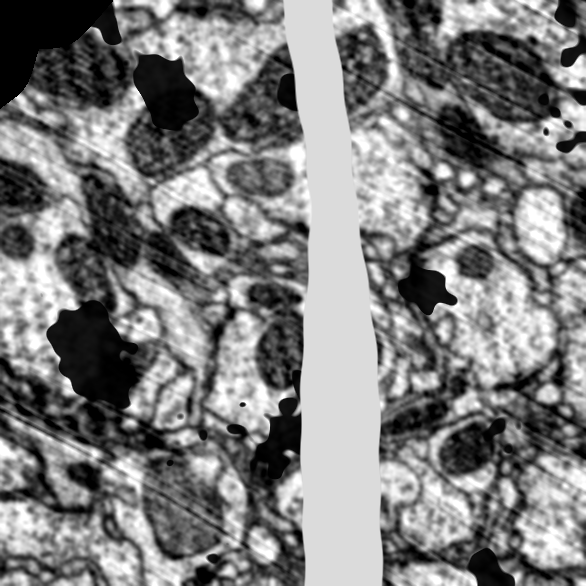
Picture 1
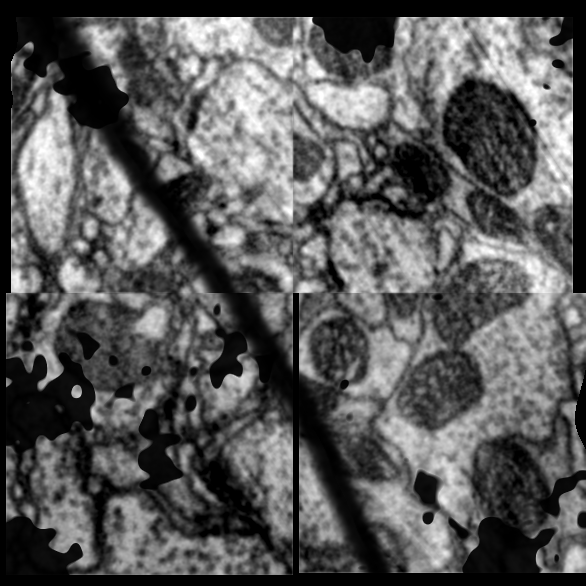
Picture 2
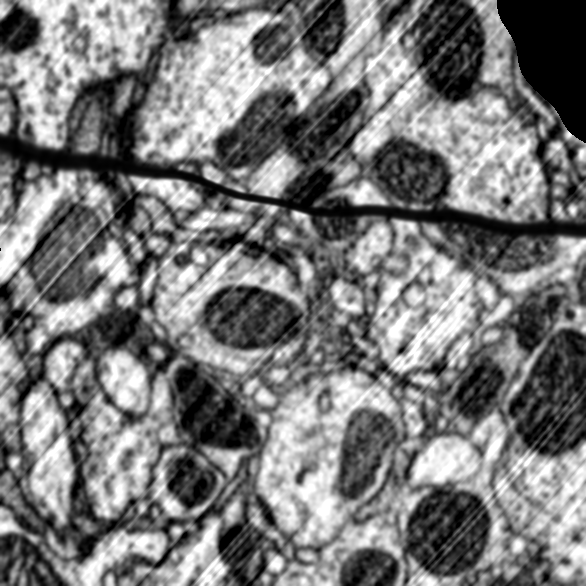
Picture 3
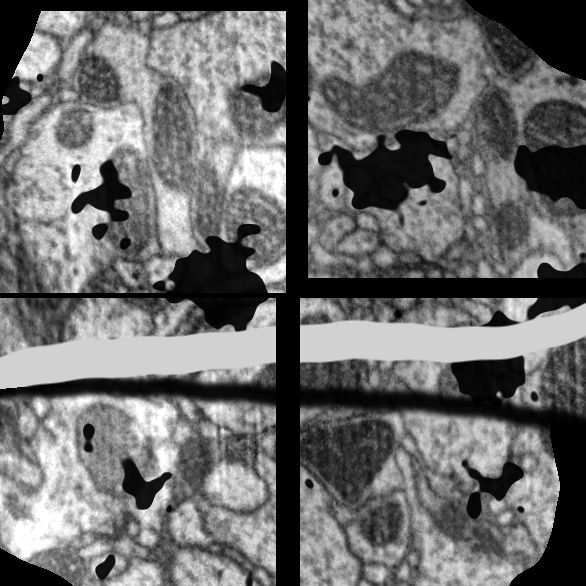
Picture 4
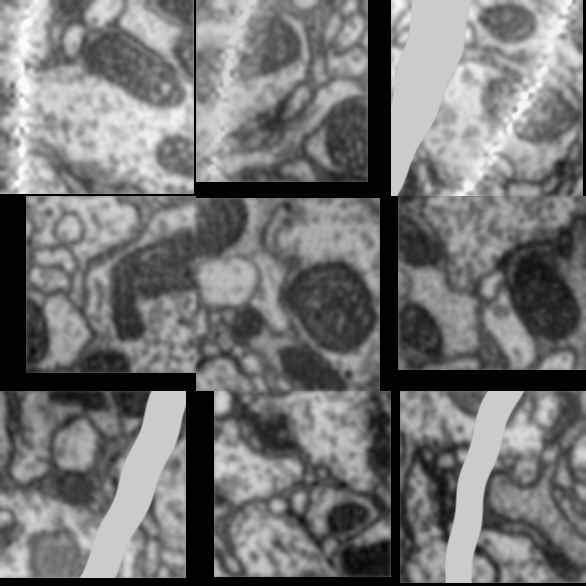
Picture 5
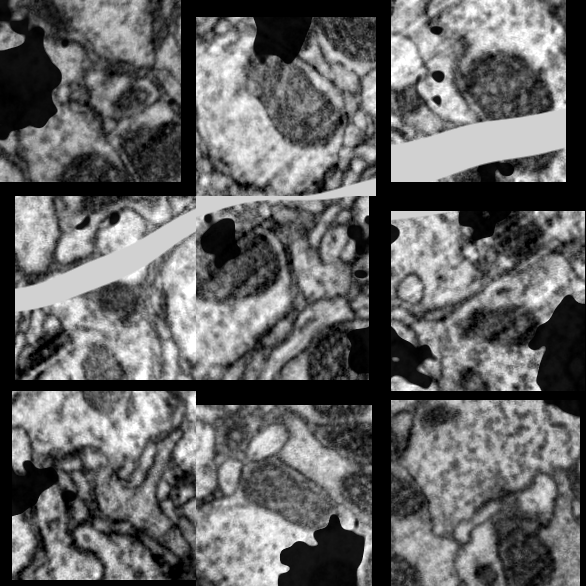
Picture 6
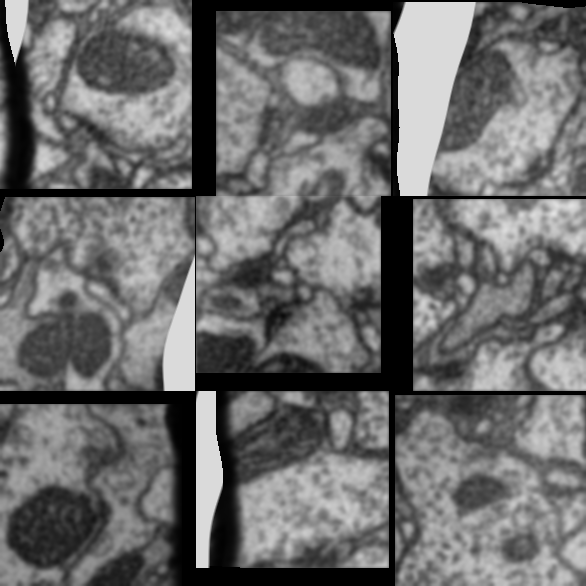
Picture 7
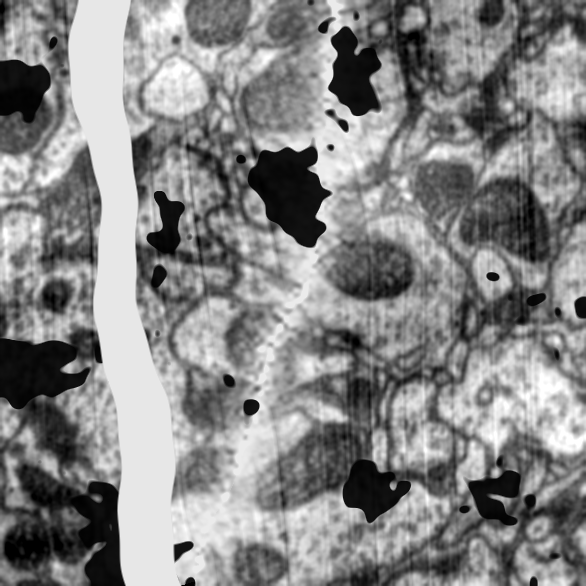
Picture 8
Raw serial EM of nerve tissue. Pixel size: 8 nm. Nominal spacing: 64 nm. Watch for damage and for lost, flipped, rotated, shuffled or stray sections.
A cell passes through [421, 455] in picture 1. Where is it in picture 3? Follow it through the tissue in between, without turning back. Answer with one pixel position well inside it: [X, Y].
[168, 435]

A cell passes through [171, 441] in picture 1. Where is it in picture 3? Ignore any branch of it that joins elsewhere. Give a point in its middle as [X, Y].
[134, 244]

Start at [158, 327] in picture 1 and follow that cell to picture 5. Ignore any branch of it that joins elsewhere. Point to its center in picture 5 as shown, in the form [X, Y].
[106, 9]

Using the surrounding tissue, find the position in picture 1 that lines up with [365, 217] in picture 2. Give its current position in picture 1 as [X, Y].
[415, 199]

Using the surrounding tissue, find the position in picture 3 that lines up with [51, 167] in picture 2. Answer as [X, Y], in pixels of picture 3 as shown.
[52, 479]

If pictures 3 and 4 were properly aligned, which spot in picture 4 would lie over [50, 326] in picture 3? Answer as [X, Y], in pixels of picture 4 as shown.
[150, 516]

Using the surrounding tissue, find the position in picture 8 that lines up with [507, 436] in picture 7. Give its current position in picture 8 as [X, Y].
[86, 232]

